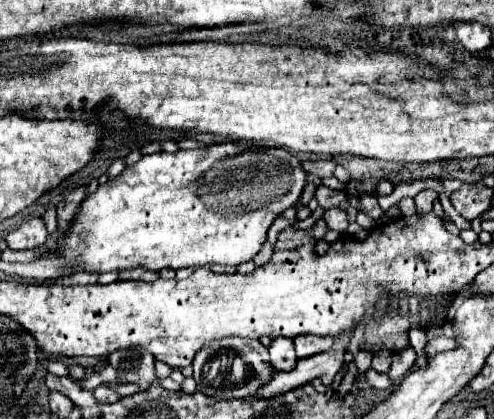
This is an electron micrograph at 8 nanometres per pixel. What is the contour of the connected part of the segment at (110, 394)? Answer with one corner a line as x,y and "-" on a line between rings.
100,384
98,388
94,388
94,396
100,402
116,402
116,400
120,400
120,394
114,388
110,388
108,384

